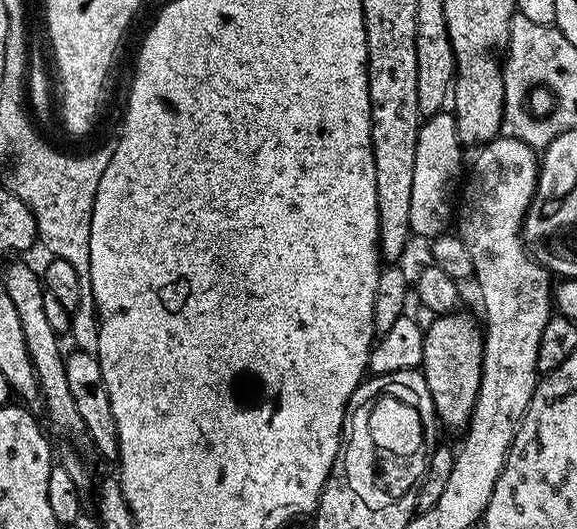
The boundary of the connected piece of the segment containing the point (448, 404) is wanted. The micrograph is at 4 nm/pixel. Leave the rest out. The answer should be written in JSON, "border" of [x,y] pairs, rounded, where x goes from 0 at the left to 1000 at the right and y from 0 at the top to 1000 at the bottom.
{"border":[[[782,590],[750,603],[747,616],[737,618],[735,673],[728,705],[738,718],[738,732],[745,743],[745,760],[759,781],[759,790],[773,805],[806,807],[821,779],[821,766],[832,741],[832,718],[835,716],[835,641],[837,618],[815,594],[802,590]]]}

